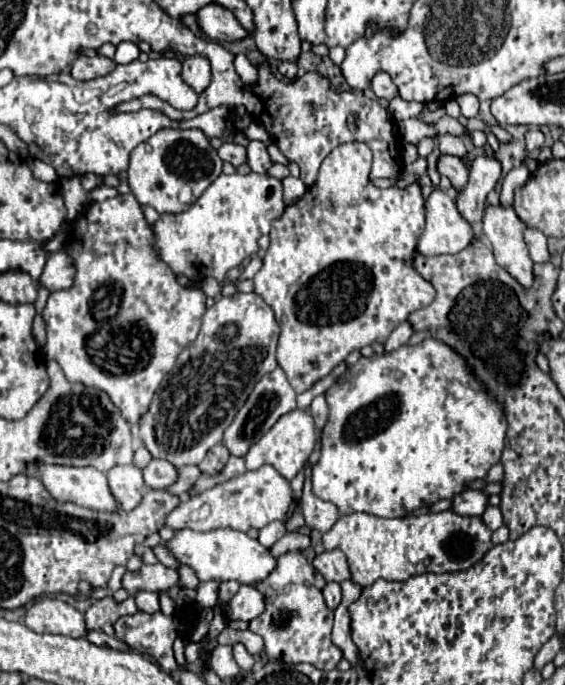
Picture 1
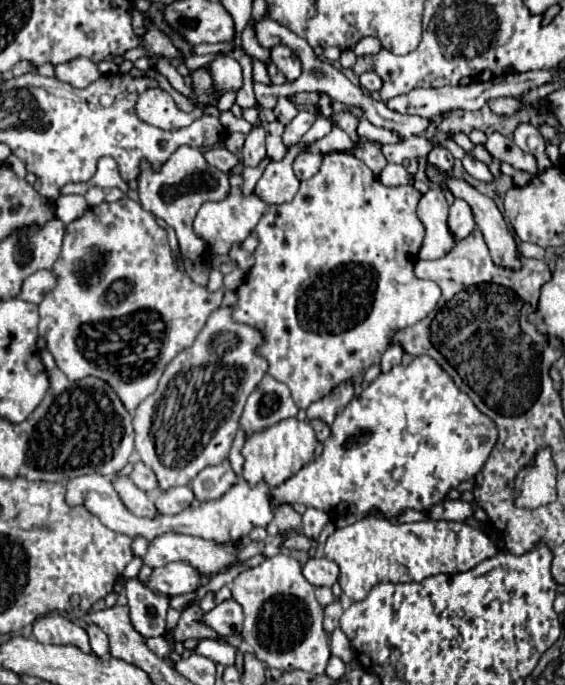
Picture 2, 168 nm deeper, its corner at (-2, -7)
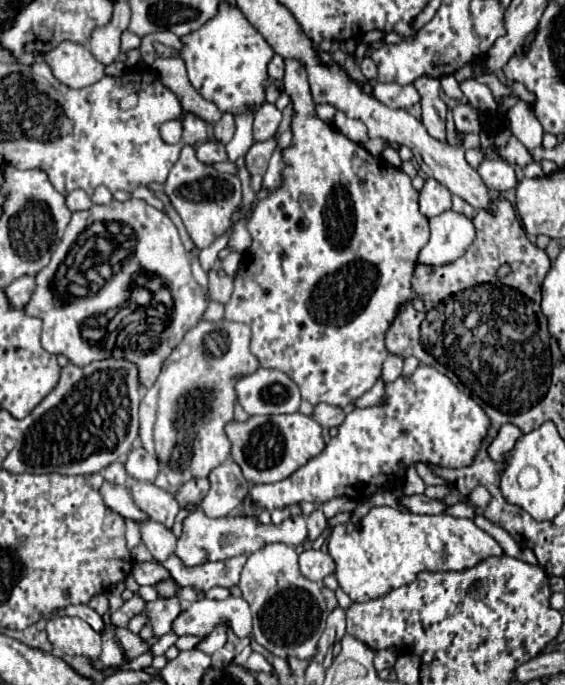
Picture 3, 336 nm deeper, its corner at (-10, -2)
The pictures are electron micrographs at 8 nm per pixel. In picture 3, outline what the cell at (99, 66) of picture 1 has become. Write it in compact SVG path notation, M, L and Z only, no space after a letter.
M60 43L56 49L46 53L46 63L60 83L74 89L88 87L106 75L106 67L90 53L88 47L78 43Z

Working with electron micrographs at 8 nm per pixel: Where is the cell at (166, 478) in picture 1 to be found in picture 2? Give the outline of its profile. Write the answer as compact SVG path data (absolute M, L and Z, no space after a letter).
M136 462L136 464L134 464L134 470L132 470L132 474L130 474L130 480L132 480L138 488L142 488L142 490L146 490L146 492L158 488L156 474L154 474L146 464L142 464L142 462Z

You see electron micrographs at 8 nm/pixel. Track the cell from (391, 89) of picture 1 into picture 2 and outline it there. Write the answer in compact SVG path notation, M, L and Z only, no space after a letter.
M364 72L360 74L360 86L366 88L368 92L378 92L382 86L382 80L374 72Z

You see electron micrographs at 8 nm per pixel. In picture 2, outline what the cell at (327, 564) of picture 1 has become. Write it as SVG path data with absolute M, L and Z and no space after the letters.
M310 558L302 568L304 578L312 586L332 586L338 582L338 564L328 558Z

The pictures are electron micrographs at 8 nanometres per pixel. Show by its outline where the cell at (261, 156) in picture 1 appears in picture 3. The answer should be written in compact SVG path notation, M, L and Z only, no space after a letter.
M264 103L256 111L256 119L254 119L254 141L268 141L268 139L272 139L276 135L280 119L282 119L282 113L274 105Z

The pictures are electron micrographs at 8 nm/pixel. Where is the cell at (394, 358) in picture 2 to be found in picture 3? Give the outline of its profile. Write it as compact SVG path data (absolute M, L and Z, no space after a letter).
M390 353L390 355L386 357L384 369L382 369L382 379L384 379L384 383L390 383L392 379L398 379L398 377L402 375L402 363L404 363L404 359L398 357L398 355L394 355L394 353Z

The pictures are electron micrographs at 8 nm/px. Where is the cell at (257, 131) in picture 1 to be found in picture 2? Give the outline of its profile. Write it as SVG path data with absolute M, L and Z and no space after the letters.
M264 158L256 170L246 170L246 172L242 174L242 178L244 178L242 192L244 192L244 196L248 196L248 194L254 190L256 182L258 182L258 178L260 178L260 174L264 172L264 168L266 168L266 164L268 164L268 162L270 162L270 158Z

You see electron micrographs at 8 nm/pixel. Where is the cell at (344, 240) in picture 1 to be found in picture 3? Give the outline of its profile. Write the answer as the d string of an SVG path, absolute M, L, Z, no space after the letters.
M286 59L284 89L294 103L294 119L292 119L294 137L292 137L292 145L282 151L282 157L288 163L288 167L284 171L286 179L278 191L274 191L270 197L266 197L258 203L258 207L254 209L254 213L248 221L248 231L252 235L252 247L248 251L244 251L240 269L234 275L234 293L232 293L230 301L226 303L224 317L228 321L240 321L240 323L250 325L250 329L252 329L250 349L258 357L260 365L286 373L300 387L302 399L310 401L312 405L328 403L328 405L336 405L336 407L346 407L348 403L362 397L368 389L372 389L372 385L380 377L382 363L388 355L388 351L384 347L384 335L386 335L388 327L392 325L392 321L396 319L402 303L408 301L414 305L416 311L424 311L424 299L412 289L412 275L414 275L414 267L418 261L418 253L424 247L424 243L428 243L428 235L430 235L428 219L418 211L418 191L412 187L410 177L402 169L392 167L382 157L370 155L364 147L360 147L358 143L350 141L340 131L336 131L334 125L328 125L328 123L316 119L314 101L312 101L310 87L308 87L308 73L306 73L306 67L302 61Z

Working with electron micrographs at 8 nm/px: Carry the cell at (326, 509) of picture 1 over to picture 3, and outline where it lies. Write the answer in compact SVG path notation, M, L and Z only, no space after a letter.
M320 509L312 511L306 523L308 523L308 537L310 537L312 541L314 541L316 537L320 537L322 531L326 529L326 517L324 517L324 513L322 513Z

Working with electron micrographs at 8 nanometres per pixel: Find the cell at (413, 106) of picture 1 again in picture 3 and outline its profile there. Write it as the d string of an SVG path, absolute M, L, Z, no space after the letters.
M374 83L374 97L390 109L410 109L420 103L420 93L414 85L400 87L396 83Z

